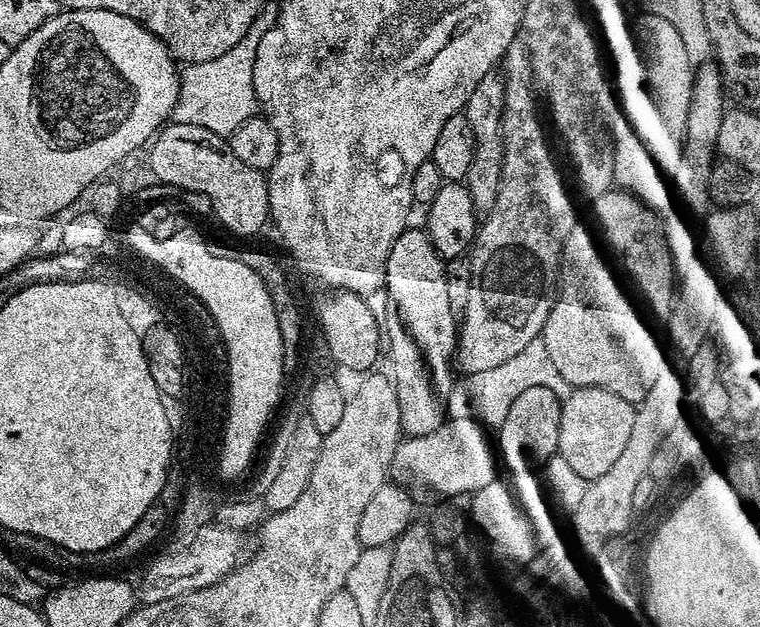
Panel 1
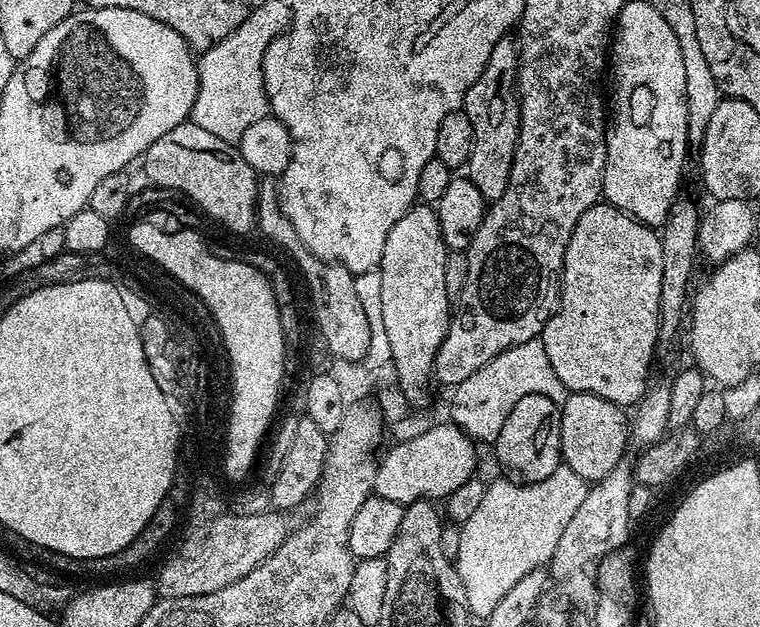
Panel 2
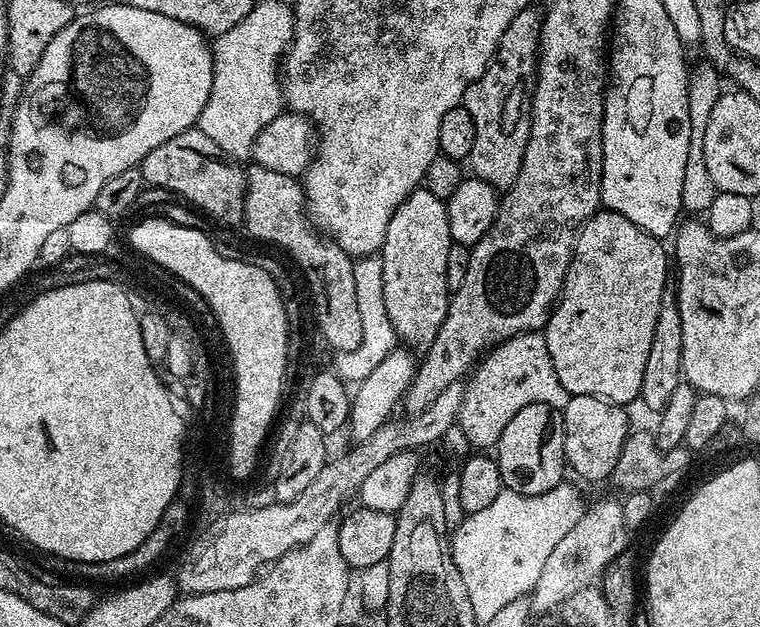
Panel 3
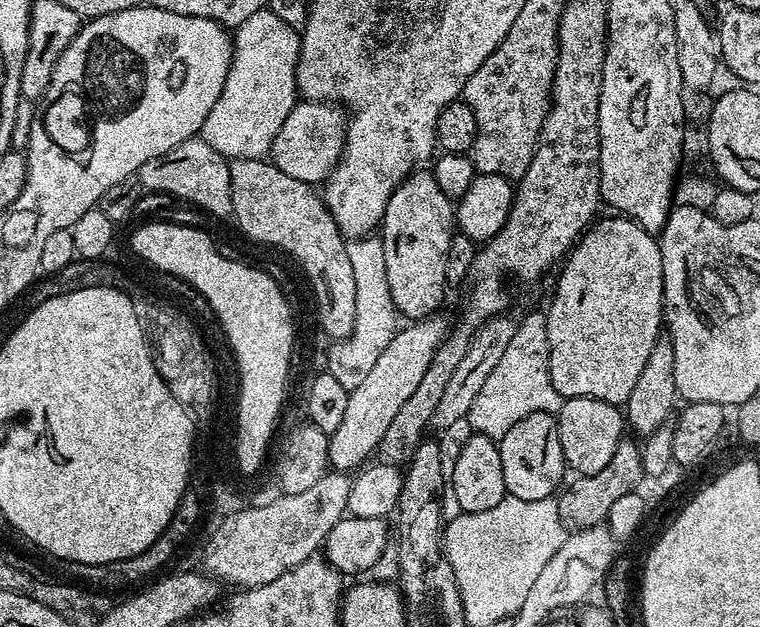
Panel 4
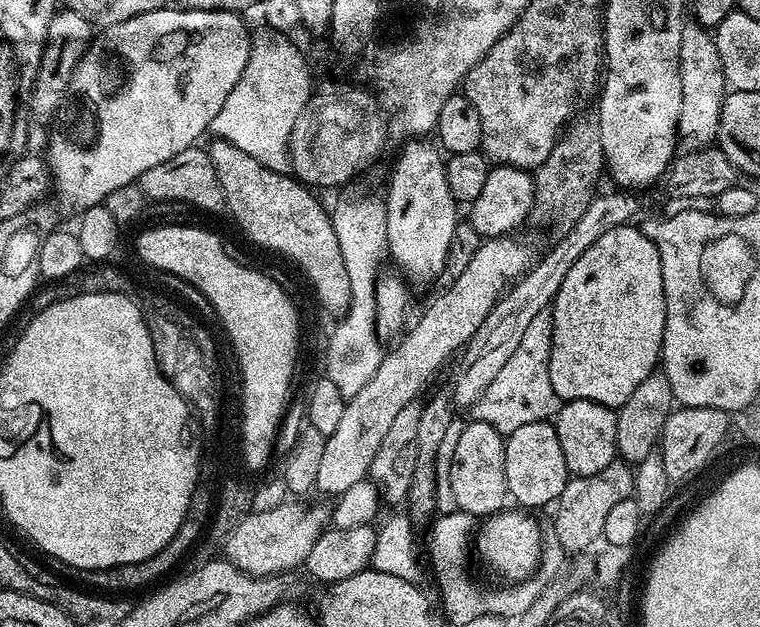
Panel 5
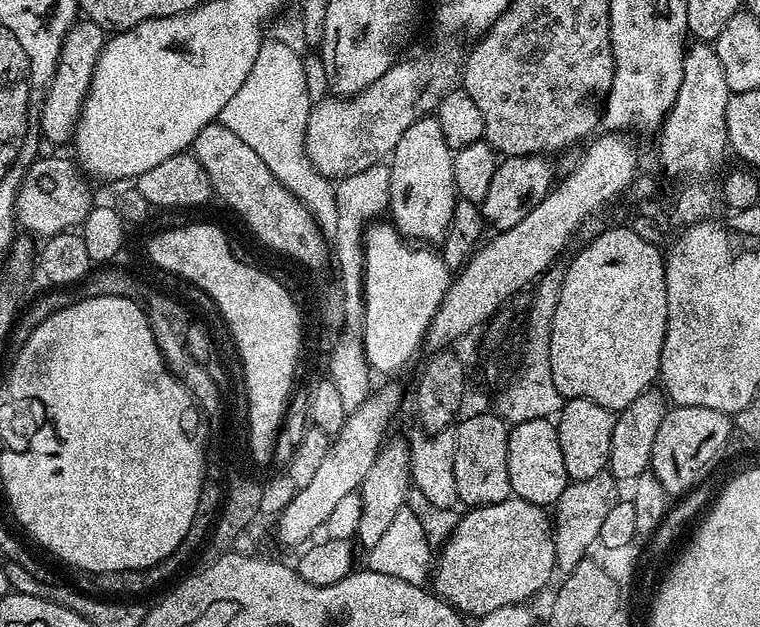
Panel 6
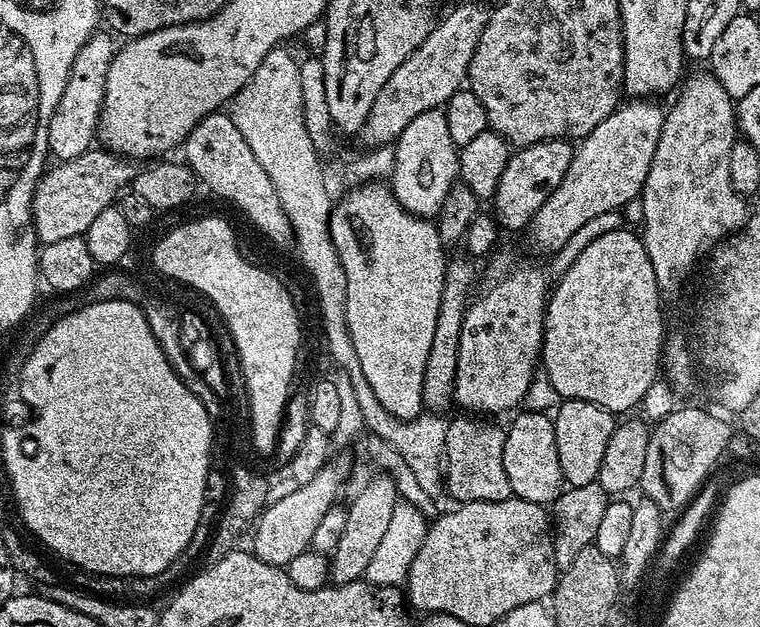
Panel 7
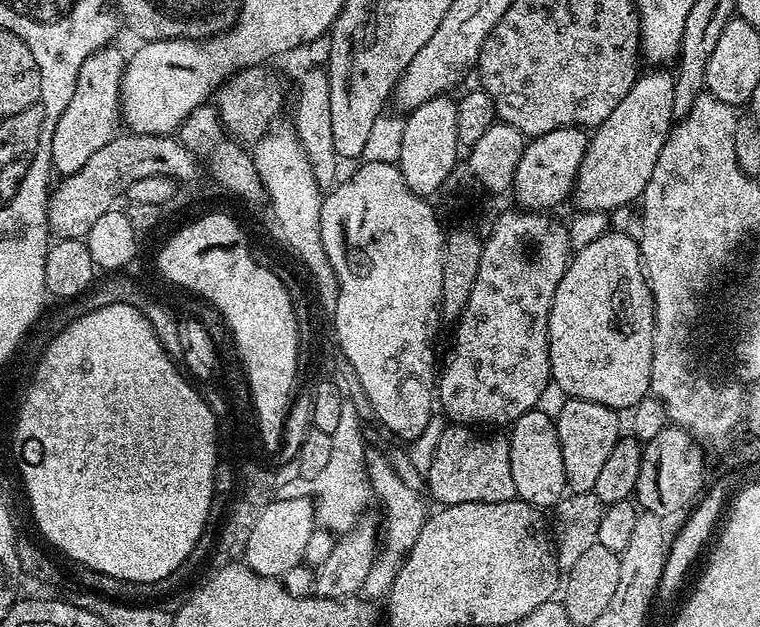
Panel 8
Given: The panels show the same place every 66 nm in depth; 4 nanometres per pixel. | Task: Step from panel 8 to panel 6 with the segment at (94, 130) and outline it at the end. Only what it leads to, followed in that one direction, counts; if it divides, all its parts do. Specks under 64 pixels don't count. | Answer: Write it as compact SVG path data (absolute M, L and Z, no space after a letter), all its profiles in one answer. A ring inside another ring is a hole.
M87 18L73 24L72 31L66 34L64 48L56 63L56 74L52 84L48 87L48 94L40 105L40 134L45 141L52 144L64 144L73 139L76 122L80 119L80 108L84 98L88 95L88 84L94 74L94 66L104 49L106 33L102 26L98 26Z

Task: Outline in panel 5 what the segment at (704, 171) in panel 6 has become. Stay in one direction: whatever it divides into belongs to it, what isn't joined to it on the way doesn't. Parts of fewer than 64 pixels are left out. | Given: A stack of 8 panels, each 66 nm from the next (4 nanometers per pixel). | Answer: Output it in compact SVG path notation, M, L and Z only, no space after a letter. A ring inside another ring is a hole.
M695 22L685 23L682 46L678 46L680 77L682 78L682 110L678 110L679 139L688 146L708 146L718 134L722 102L726 95L722 58L718 58L716 37L709 29Z

